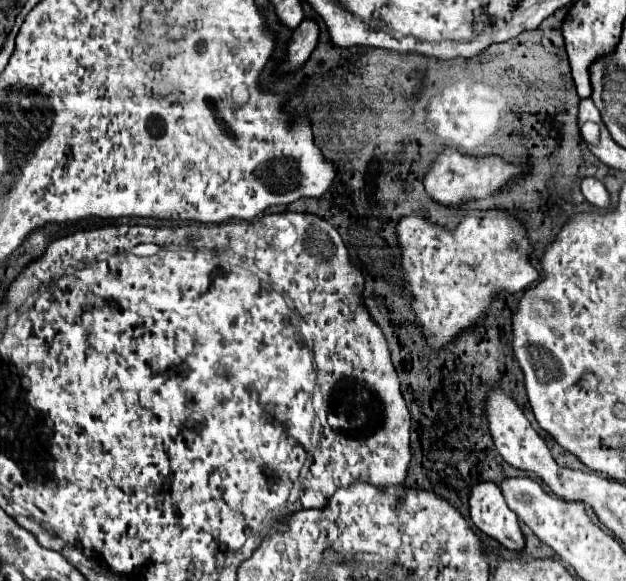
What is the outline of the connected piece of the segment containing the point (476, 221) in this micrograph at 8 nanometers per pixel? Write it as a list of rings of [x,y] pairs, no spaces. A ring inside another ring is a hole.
[[[494,212],[470,214],[462,218],[454,232],[448,232],[436,224],[430,224],[422,214],[410,214],[400,218],[398,236],[400,246],[404,248],[402,268],[406,272],[404,278],[408,282],[408,294],[412,298],[410,306],[416,314],[416,324],[424,328],[426,344],[436,350],[450,342],[456,336],[456,332],[476,322],[478,314],[476,304],[472,306],[464,302],[490,302],[492,294],[498,292],[500,288],[506,288],[508,292],[520,292],[538,280],[538,270],[528,262],[528,254],[532,252],[532,248],[528,246],[526,232],[522,230],[520,222],[514,216]]]

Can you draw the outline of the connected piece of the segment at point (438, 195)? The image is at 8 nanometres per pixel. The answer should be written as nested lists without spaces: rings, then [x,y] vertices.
[[[444,150],[436,158],[432,170],[426,174],[424,188],[430,198],[440,204],[460,204],[470,198],[486,198],[518,174],[522,174],[522,168],[518,164],[508,164],[500,158],[468,158],[454,150]]]

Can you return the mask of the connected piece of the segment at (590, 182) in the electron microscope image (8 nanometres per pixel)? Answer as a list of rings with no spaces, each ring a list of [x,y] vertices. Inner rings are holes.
[[[586,176],[586,178],[582,180],[582,186],[580,186],[580,188],[582,188],[584,198],[586,198],[590,204],[594,204],[594,206],[598,206],[598,208],[608,208],[608,204],[610,204],[608,192],[606,192],[604,184],[602,184],[598,178]]]

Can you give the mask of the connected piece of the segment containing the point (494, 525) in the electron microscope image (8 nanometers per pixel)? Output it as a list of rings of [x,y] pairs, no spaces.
[[[476,482],[468,494],[470,518],[486,536],[498,540],[510,550],[524,548],[524,536],[518,528],[518,516],[506,506],[502,492],[492,482]]]

